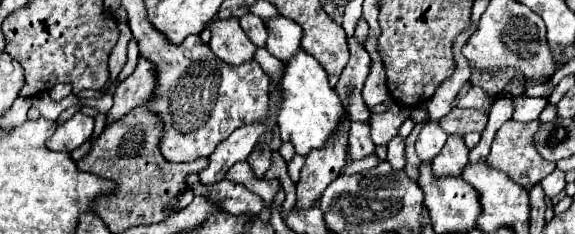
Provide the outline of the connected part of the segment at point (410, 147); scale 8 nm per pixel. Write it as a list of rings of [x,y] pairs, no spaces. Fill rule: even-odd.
[[[428,121],[416,124],[411,133],[405,139],[406,165],[403,172],[414,182],[418,181],[420,165],[420,160],[415,151],[415,142],[422,128],[427,122]]]

